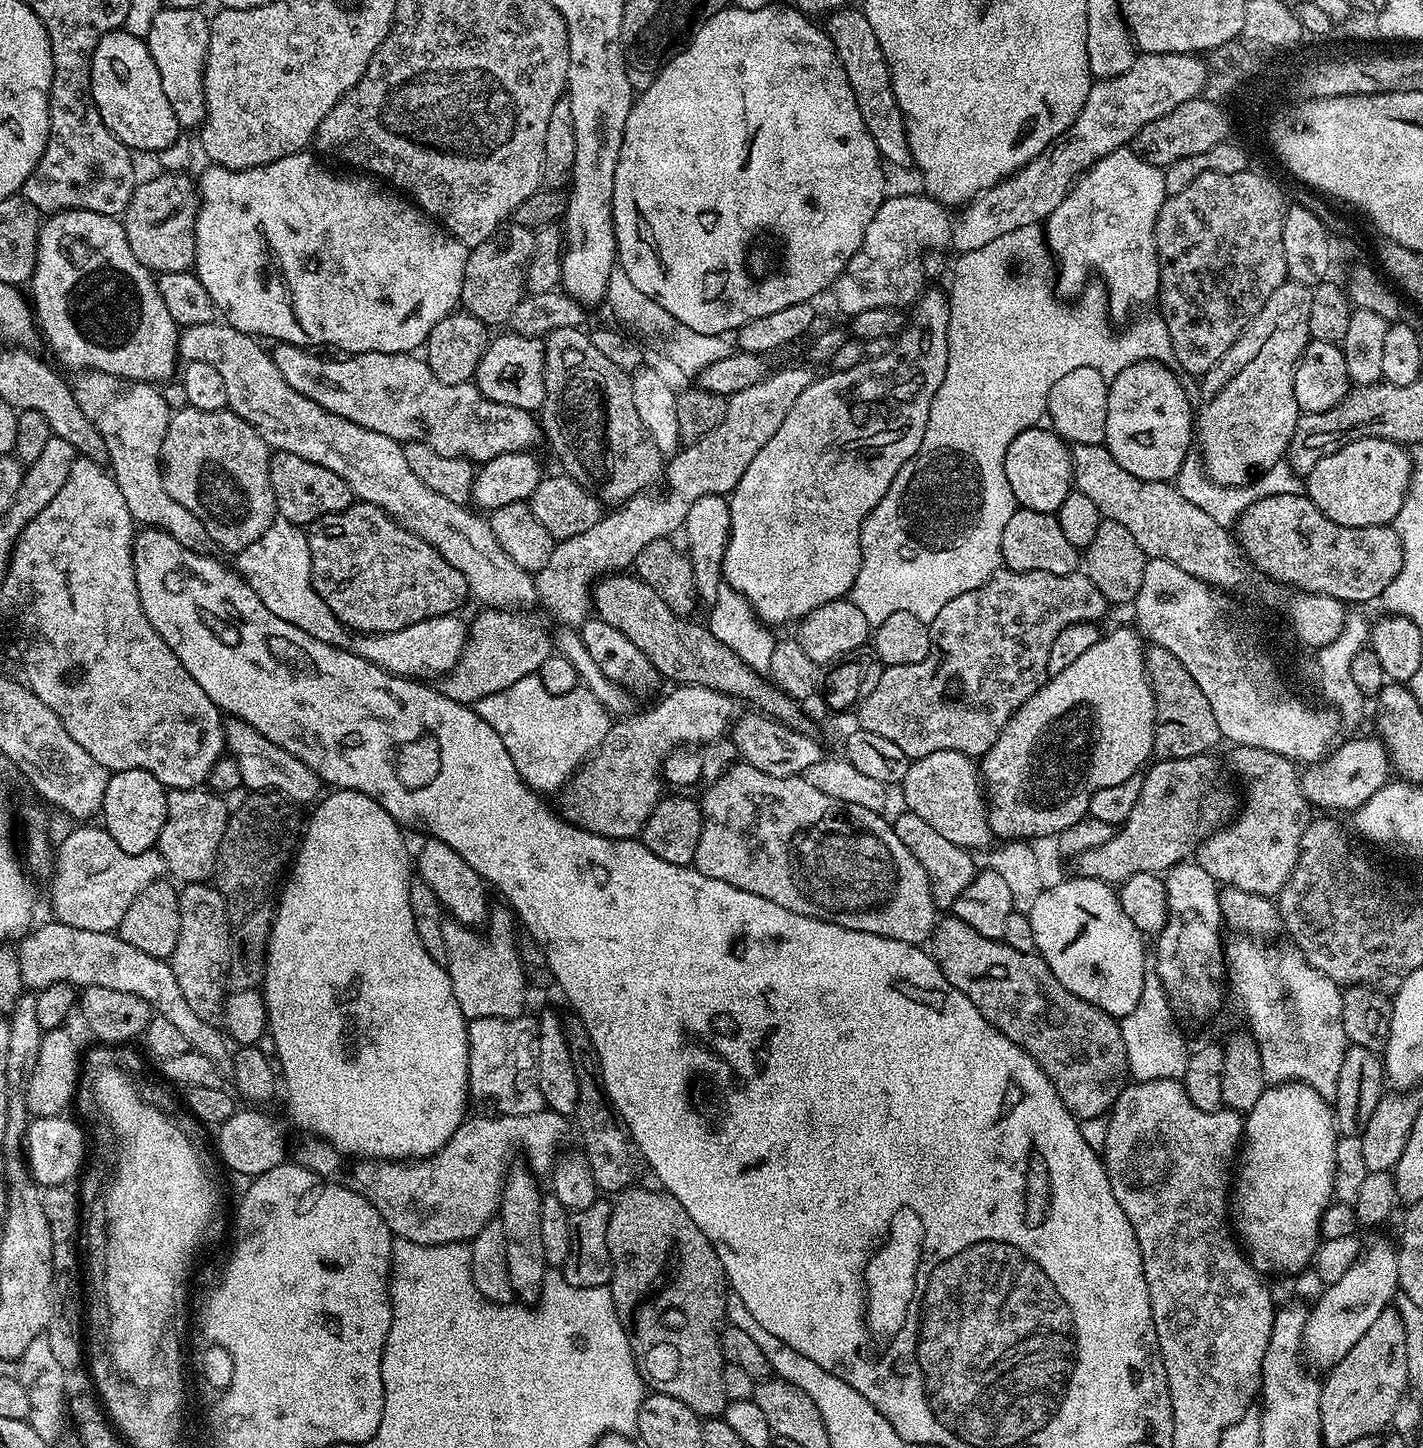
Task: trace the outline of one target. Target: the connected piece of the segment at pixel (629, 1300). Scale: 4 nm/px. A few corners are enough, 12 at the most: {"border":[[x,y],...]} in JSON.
{"border":[[659,1187],[615,1193],[610,1287],[640,1377],[730,1403],[714,1246]]}

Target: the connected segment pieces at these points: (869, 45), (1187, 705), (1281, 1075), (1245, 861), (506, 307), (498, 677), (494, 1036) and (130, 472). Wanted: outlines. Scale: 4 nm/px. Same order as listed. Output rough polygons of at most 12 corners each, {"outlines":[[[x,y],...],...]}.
{"outlines":[[[863,11],[827,34],[881,161],[909,167],[908,124]],[[1149,647],[1159,759],[1213,751],[1218,718],[1170,650]],[[1227,941],[1264,1079],[1335,1099],[1341,985],[1295,944]],[[1235,745],[1248,793],[1199,845],[1224,886],[1279,897],[1310,805],[1293,761]],[[512,224],[469,251],[463,311],[507,325],[526,295],[536,234]],[[490,607],[470,620],[438,680],[469,706],[539,673],[554,652],[528,614]],[[531,1014],[468,1020],[468,1091],[544,1108]],[[84,370],[71,385],[104,436],[137,525],[190,550],[206,526],[166,494],[170,415],[152,382]]]}

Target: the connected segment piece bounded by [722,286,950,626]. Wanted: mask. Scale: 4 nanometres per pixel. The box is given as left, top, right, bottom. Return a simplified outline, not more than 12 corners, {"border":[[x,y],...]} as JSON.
{"border":[[948,297],[813,379],[730,493],[722,580],[765,625],[851,593],[922,446]]}

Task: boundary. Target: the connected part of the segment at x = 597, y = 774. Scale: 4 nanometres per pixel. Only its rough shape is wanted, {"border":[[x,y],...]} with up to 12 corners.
{"border":[[677,684],[613,723],[559,793],[564,819],[639,837],[675,744],[723,737],[738,700]]}

